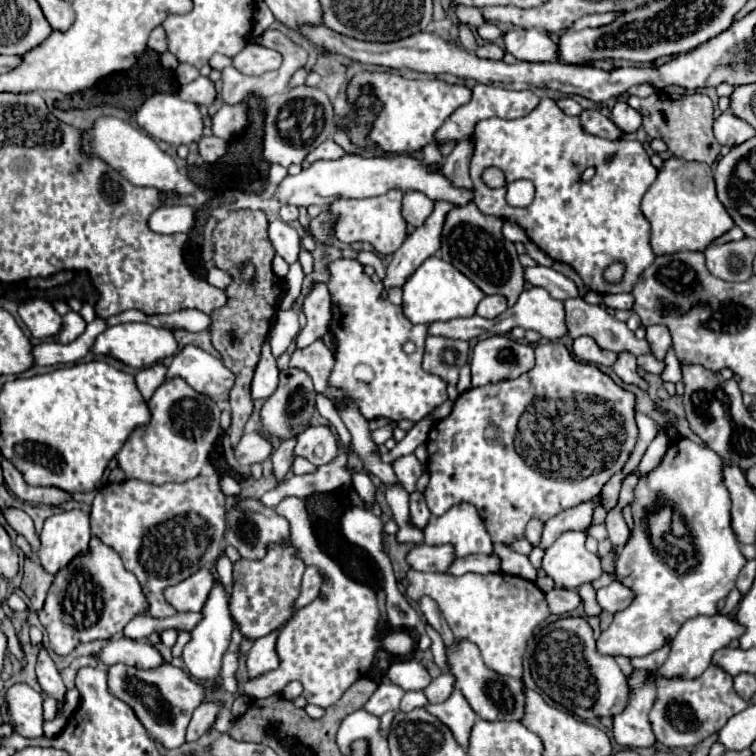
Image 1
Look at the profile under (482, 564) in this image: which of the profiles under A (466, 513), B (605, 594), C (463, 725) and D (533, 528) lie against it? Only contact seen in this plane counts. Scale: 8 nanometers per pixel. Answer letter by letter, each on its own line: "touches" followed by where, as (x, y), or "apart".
A: touches (474, 553)
B: apart
C: apart
D: apart

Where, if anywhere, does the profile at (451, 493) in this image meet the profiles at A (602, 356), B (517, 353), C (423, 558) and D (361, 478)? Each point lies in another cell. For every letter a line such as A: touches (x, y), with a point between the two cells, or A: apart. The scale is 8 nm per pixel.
A: touches (584, 362)
B: touches (511, 378)
C: apart
D: apart

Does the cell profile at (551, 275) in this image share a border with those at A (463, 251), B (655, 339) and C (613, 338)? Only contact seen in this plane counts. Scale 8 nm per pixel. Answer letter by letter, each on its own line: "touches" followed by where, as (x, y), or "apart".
A: touches (524, 275)
B: apart
C: touches (571, 297)

